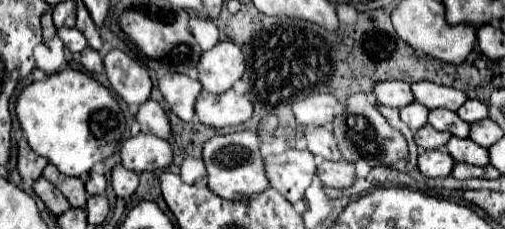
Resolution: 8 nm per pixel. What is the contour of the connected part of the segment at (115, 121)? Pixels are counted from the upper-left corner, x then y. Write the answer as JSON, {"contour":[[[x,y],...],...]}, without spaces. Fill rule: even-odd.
{"contour":[[[64,69],[30,83],[16,103],[16,115],[30,147],[54,163],[64,175],[86,179],[90,169],[108,159],[120,145],[126,129],[124,113],[110,89],[88,73]]]}

